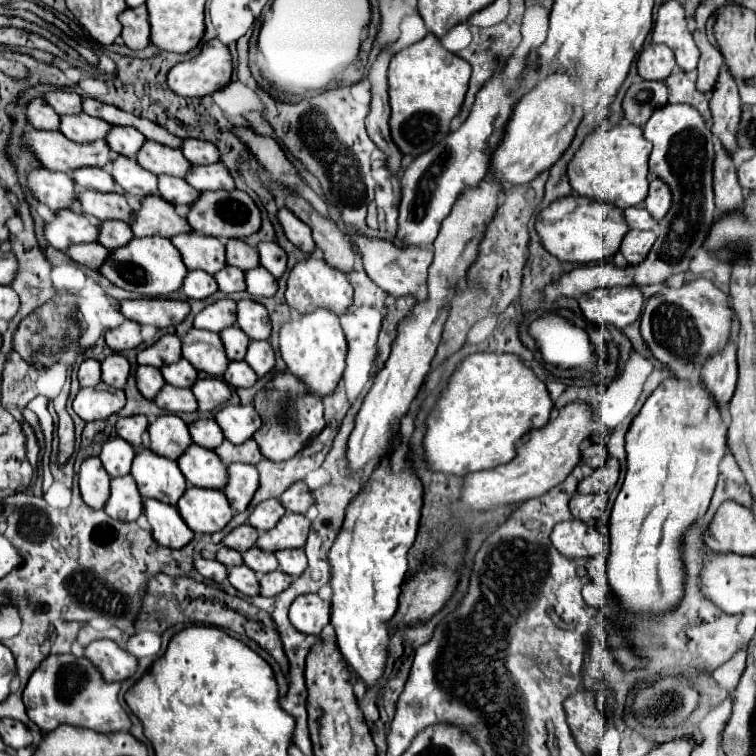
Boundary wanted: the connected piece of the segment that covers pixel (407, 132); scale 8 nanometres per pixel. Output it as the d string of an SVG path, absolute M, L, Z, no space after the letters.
M430 33L422 41L394 53L388 67L388 93L392 107L390 135L404 155L418 157L450 133L450 121L460 113L468 81L470 65L458 55L446 51L440 39Z

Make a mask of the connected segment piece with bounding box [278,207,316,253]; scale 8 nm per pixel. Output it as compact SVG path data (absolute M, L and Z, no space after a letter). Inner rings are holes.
M280 207L278 209L278 223L284 229L284 235L302 251L312 253L314 251L314 239L312 239L312 231L306 227L306 223L302 223L290 209Z

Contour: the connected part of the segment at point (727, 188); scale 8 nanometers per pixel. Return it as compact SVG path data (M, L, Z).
M724 147L716 151L714 159L714 195L720 213L740 209L744 203L744 191L736 179L736 165Z

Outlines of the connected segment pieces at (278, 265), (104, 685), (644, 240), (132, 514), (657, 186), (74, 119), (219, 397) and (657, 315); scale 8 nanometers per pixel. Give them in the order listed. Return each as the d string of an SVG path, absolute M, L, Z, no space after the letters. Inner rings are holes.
M262 241L258 243L258 255L262 267L266 267L276 279L286 271L286 253L276 241Z
M68 653L68 655L48 655L28 679L28 687L24 689L24 705L26 705L30 721L34 721L44 733L54 731L60 725L84 727L84 729L92 729L92 731L98 731L98 733L130 731L132 721L118 701L118 691L120 691L120 683L104 681L104 677L100 675L100 669L96 669L96 665L90 659L76 657L72 653Z
M630 231L620 245L620 253L626 257L628 263L642 263L648 257L648 251L652 249L654 241L654 231Z
M132 475L116 477L110 481L110 497L104 505L104 511L112 519L120 521L136 521L142 513L142 497L136 489L136 481Z
M652 179L650 191L648 191L648 213L654 219L662 219L670 211L670 201L672 201L672 191L668 191L668 185L662 179Z
M86 113L80 115L62 115L60 117L60 133L64 133L68 139L78 143L88 143L96 139L104 139L104 135L110 129L110 123L90 117Z
M206 377L206 379L198 379L192 385L192 393L198 401L198 411L206 413L230 397L230 387L218 377Z
M694 279L678 289L662 289L650 297L644 305L640 333L654 359L662 365L670 367L674 361L704 365L704 359L716 355L732 339L732 319L734 311L728 295L714 287L710 279Z

